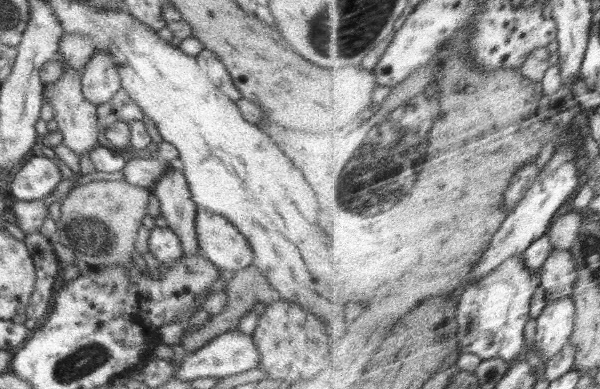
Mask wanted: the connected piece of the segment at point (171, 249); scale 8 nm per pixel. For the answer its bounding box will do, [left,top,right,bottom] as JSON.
[148,226,184,267]

